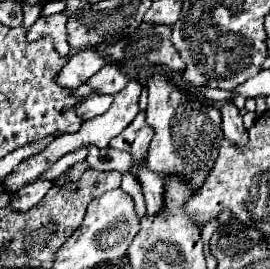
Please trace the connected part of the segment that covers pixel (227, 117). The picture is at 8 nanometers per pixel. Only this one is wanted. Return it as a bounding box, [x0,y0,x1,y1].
[220,101,248,145]

